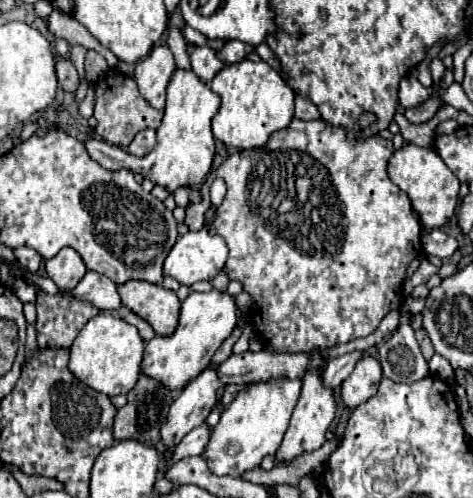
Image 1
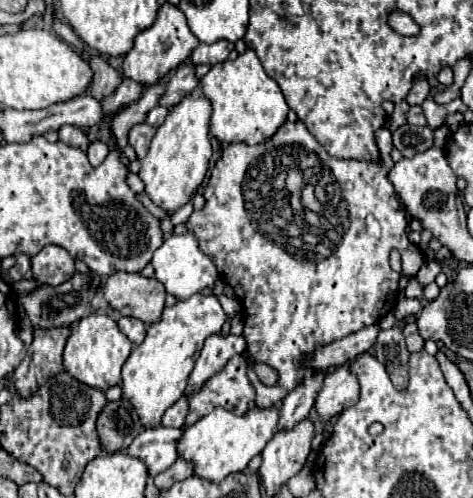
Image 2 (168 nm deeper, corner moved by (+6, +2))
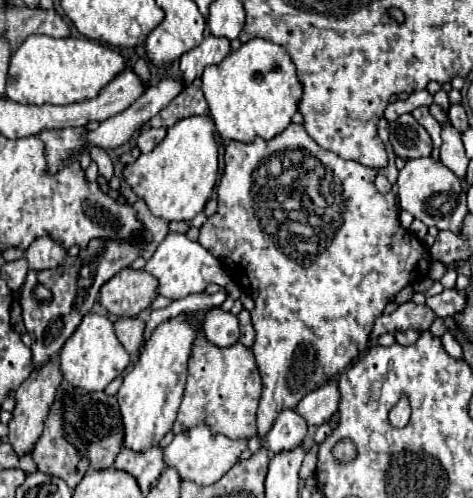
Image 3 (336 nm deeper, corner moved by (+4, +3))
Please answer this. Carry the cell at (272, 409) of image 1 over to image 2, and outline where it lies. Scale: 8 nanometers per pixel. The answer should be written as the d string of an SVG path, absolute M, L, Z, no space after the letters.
M271 406L269 410L253 408L245 416L235 416L223 408L215 408L211 414L197 420L193 426L183 428L183 436L177 442L179 456L195 464L193 474L197 478L209 482L221 482L233 472L243 472L249 460L255 454L261 454L261 450L277 432L277 410L277 406Z

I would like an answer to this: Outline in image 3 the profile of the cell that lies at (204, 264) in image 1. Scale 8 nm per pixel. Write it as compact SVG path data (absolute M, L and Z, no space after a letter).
M169 233L163 239L163 243L157 247L153 257L147 261L145 271L151 273L159 281L159 295L169 297L171 301L183 299L193 293L201 293L211 283L215 283L223 289L231 281L231 277L229 277L227 269L221 265L221 261L213 253L203 249L197 241L187 239L185 233Z

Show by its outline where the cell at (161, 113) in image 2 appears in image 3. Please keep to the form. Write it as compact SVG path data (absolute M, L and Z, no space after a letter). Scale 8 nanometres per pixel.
M195 79L191 85L185 87L183 95L171 101L171 105L153 117L147 127L169 127L175 121L195 115L209 115L209 107L201 91L201 79Z

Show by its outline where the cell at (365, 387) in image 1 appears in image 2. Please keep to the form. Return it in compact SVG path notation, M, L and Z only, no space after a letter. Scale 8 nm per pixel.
M339 366L333 374L325 376L313 408L323 420L329 420L337 416L341 410L353 406L357 398L359 398L357 378L353 378L347 366Z

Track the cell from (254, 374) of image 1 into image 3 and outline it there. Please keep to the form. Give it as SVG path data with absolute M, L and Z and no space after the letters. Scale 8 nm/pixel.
M413 301L403 303L391 315L379 315L373 323L369 339L375 341L383 333L397 333L401 329L415 329L419 333L427 331L435 319L435 313L427 305L415 305Z

